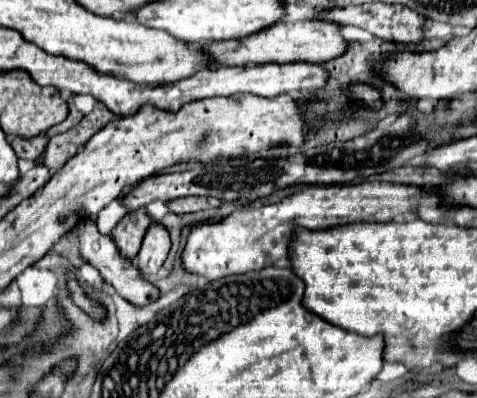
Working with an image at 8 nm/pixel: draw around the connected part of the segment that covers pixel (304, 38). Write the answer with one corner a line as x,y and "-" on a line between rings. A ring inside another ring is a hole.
305,20
305,22
277,22
259,34
251,34
251,38
243,40
223,40
201,46
207,50
219,66
243,66
243,64
265,64
265,62
327,62
331,58
341,56
347,50
347,42
337,30
337,24
323,20

